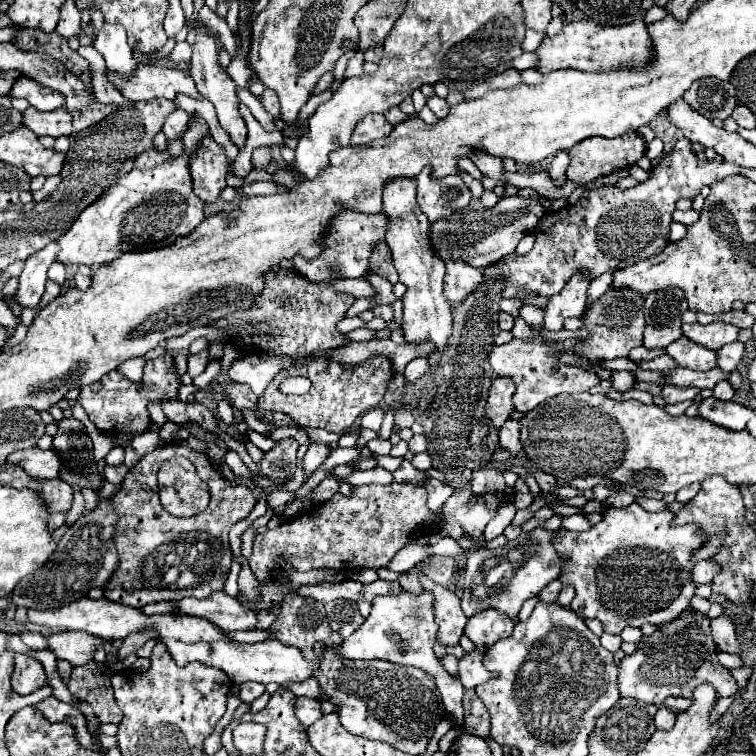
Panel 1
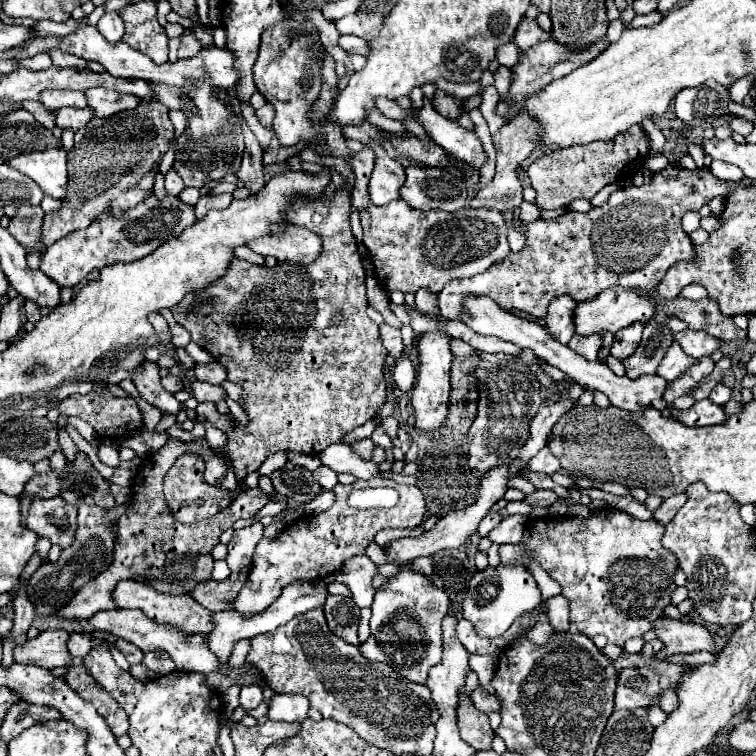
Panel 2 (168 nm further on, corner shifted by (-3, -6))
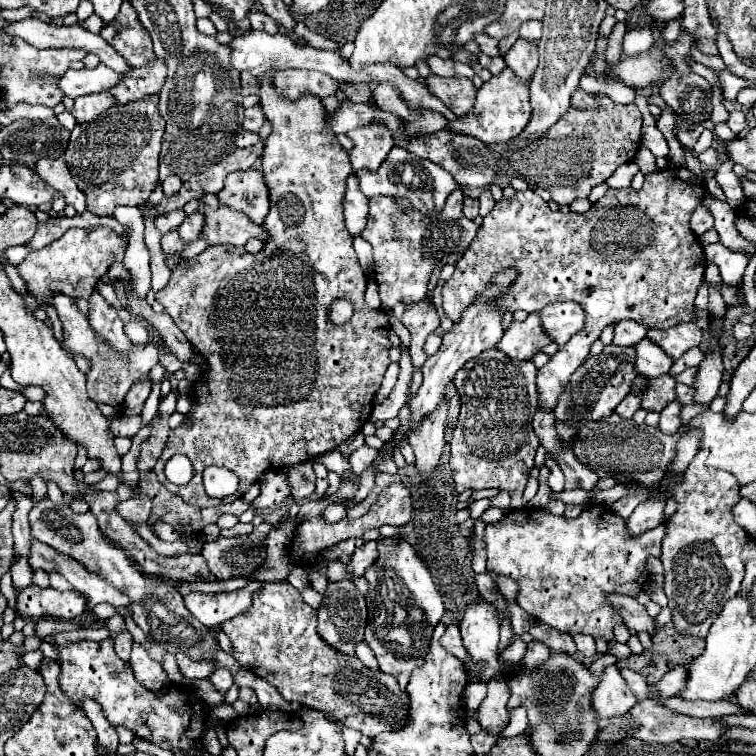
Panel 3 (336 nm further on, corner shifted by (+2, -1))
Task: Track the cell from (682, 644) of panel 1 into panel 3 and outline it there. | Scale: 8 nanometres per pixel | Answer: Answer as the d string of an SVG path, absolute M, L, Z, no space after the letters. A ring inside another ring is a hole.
M607 665L595 693L591 693L593 711L599 717L615 717L625 715L633 705L635 695L627 687L625 679L619 675L619 669L615 665Z

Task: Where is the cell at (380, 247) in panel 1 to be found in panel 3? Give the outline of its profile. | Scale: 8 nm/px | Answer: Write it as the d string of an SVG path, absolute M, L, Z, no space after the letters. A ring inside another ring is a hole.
M455 189L443 207L435 215L421 215L417 209L401 211L393 197L369 199L369 223L363 231L363 239L373 245L375 255L375 279L381 293L381 307L393 309L395 303L419 303L425 297L431 271L437 265L455 265L461 253L473 243L477 225L461 213L461 189Z

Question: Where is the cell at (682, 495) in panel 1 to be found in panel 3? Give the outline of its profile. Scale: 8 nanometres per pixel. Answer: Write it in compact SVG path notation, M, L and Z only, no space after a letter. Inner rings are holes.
M655 493L653 499L641 503L633 511L633 515L627 519L627 531L633 533L633 535L641 535L643 531L657 527L659 523L665 521L663 507L665 507L665 495L663 493Z

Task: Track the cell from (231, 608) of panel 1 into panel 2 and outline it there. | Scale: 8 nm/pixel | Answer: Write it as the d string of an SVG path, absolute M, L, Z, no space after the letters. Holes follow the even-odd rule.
M120 580L116 590L114 590L114 602L118 604L118 608L138 608L142 610L150 620L156 622L166 622L166 624L176 624L186 632L212 632L212 610L204 608L202 604L198 604L192 596L168 596L168 594L160 594L154 588L134 582L134 580Z

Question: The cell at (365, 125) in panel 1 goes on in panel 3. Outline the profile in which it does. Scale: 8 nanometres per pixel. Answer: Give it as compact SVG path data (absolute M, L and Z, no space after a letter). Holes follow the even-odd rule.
M355 175L347 179L347 193L345 193L345 223L351 237L361 235L363 227L367 225L367 197L359 191L359 183Z

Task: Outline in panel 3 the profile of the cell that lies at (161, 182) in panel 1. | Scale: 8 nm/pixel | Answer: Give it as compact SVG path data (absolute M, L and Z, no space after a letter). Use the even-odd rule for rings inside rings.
M93 227L93 229L69 229L63 237L49 243L39 251L31 251L19 265L19 275L23 277L29 295L45 305L53 307L51 299L55 295L67 295L73 299L89 299L97 279L107 273L113 261L123 261L123 253L127 247L127 235L117 235L109 227Z

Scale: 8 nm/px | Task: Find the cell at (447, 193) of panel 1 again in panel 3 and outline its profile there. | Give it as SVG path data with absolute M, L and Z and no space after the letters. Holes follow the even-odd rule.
M395 145L387 159L383 161L383 165L377 169L377 171L357 171L357 181L359 181L359 189L363 191L365 197L375 197L375 195L389 195L389 197L403 197L403 199L409 199L413 207L421 205L417 201L417 197L421 195L423 189L429 189L433 193L433 199L435 199L435 211L441 211L443 205L445 205L445 199L451 195L451 191L459 189L459 185L455 183L455 179L445 171L441 169L439 165L431 163L429 159L419 159L417 155L411 155L409 151L405 151L403 147Z

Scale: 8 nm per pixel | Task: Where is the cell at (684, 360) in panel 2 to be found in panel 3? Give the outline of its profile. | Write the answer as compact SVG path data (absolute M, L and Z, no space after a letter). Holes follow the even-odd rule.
M643 339L635 345L635 369L645 375L647 379L655 379L661 377L665 373L669 373L673 359L667 357L655 343L651 343L649 339Z

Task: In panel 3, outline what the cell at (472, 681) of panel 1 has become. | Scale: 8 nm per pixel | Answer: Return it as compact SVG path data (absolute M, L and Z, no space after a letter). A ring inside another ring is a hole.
M507 673L495 675L495 679L487 683L487 687L489 687L489 693L479 707L479 723L487 733L501 735L509 723Z

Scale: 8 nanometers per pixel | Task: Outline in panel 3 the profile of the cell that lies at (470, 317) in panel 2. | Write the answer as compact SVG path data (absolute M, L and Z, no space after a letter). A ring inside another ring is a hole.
M627 395L621 403L619 403L619 417L621 419L631 419L633 417L633 413L639 409L639 405L641 405L641 395Z

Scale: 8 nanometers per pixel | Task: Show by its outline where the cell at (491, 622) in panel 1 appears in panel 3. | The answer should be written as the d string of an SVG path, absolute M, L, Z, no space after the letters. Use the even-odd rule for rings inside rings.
M453 623L453 625L447 627L447 631L441 635L439 643L441 643L443 649L447 649L451 655L459 657L461 661L467 661L467 651L465 651L465 647L463 647L463 643L461 643L461 635L459 635L459 625L457 625L457 623Z

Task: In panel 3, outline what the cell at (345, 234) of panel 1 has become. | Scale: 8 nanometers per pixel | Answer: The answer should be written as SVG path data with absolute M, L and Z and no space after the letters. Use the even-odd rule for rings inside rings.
M205 207L203 239L209 245L229 243L235 247L243 247L251 237L257 237L263 241L269 239L263 225L253 223L251 219L247 219L247 215L239 211L231 211L229 207L219 207L219 209Z

